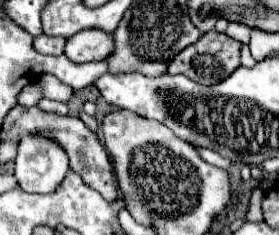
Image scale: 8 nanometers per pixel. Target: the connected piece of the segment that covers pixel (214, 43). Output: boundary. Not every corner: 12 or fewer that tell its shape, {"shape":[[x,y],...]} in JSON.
{"shape":[[210,31],[168,73],[212,85],[240,67],[240,41]]}

